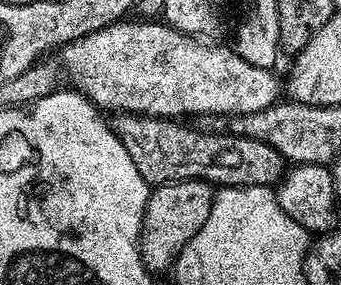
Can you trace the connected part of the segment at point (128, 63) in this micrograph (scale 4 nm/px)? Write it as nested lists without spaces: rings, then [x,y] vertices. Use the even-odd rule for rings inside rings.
[[[155,19],[116,21],[101,31],[93,31],[81,39],[62,46],[61,69],[92,105],[100,110],[116,113],[143,113],[146,117],[187,119],[190,113],[227,113],[242,115],[268,109],[280,100],[281,81],[271,69],[262,69],[247,63],[234,48],[211,46],[198,37],[187,37],[166,23]]]

